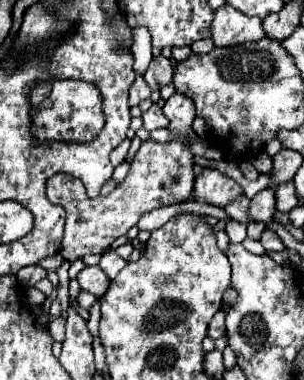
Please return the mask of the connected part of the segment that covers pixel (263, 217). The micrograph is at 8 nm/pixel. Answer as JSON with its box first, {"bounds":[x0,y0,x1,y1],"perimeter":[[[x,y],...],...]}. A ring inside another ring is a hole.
{"bounds":[250,189,276,225],"perimeter":[[[264,189],[260,191],[252,201],[250,201],[250,221],[252,223],[264,223],[270,225],[272,223],[272,215],[276,211],[276,195],[274,189]]]}

